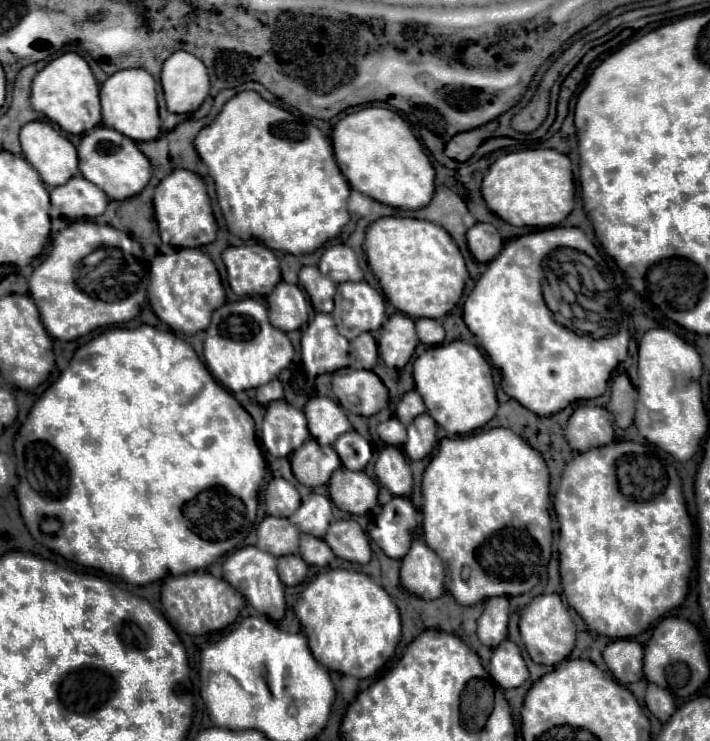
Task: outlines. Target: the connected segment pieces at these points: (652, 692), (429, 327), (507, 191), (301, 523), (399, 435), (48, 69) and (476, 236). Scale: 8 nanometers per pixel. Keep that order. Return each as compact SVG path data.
M649 684L647 686L645 706L661 722L667 722L671 718L671 714L675 712L675 700L673 700L673 696L665 688L659 688L657 684Z
M417 318L415 320L415 328L417 328L417 336L423 344L427 346L437 346L445 340L445 330L441 320L431 320L431 318Z
M521 150L495 160L483 178L481 194L499 218L513 226L547 228L563 222L573 210L571 160L557 150Z
M311 494L299 506L299 510L289 518L301 532L311 534L315 538L323 538L327 526L331 522L331 500L323 494Z
M389 418L387 422L381 422L377 426L377 434L379 438L389 444L389 446L403 446L407 434L405 434L405 426L399 424L397 418Z
M67 52L51 60L31 84L31 104L33 108L47 116L51 122L59 124L67 134L83 134L97 124L101 124L101 104L99 104L99 84L87 66L87 62L75 54Z
M475 224L467 230L467 246L477 262L491 262L501 252L503 240L493 224Z

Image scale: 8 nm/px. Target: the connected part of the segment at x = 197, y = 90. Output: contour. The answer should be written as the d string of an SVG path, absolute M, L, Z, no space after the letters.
M177 50L163 64L161 86L169 112L191 114L209 94L207 68L193 54Z

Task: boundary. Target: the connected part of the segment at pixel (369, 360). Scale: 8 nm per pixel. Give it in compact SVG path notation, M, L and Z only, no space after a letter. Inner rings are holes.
M369 332L357 336L351 346L355 348L355 368L363 368L363 370L371 370L377 362L377 342L373 340L373 336Z

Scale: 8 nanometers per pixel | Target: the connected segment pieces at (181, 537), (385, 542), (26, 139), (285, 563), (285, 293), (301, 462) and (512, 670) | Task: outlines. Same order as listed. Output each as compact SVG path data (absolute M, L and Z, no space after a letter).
M153 326L137 328L111 328L83 344L71 358L69 368L61 378L51 384L33 404L27 420L23 422L15 438L17 454L17 500L23 522L31 536L47 546L49 550L61 554L67 560L73 560L79 566L103 571L106 575L117 576L129 584L149 584L163 580L167 576L181 576L187 572L203 570L211 566L219 556L227 554L233 548L239 548L245 536L251 532L257 517L259 486L265 476L265 456L255 440L253 418L245 408L209 374L205 364L199 360L191 344L177 338L167 330Z
M393 498L389 504L385 504L381 508L379 516L375 518L375 524L377 524L377 528L369 528L371 540L385 552L385 556L401 560L413 542L413 530L417 526L417 512L415 512L413 504L407 498Z
M35 120L35 122L25 124L19 132L19 142L21 142L21 150L25 154L25 160L39 172L41 180L47 186L51 186L51 188L63 186L69 178L77 176L77 172L79 172L79 168L77 168L77 150L65 138L65 134L61 134L53 124L43 122L43 120Z
M281 556L277 558L277 572L285 586L297 586L307 576L307 564L301 556Z
M279 282L275 286L275 292L267 296L267 304L269 304L269 320L271 324L275 324L275 328L291 332L307 324L307 300L299 290L299 286Z
M311 438L291 454L291 466L301 484L323 486L331 478L331 472L341 466L341 460L331 446L323 448Z
M503 640L503 644L493 650L489 674L501 688L517 688L529 678L529 670L515 642Z

